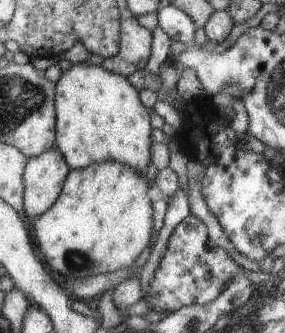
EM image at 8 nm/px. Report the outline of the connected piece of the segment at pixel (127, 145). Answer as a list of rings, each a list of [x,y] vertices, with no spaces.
[[[79,63],[61,73],[55,83],[56,145],[65,156],[71,169],[83,169],[101,161],[117,161],[135,171],[146,172],[151,157],[151,144],[154,143],[151,133],[149,110],[139,99],[139,91],[127,77],[107,71],[101,65]]]

